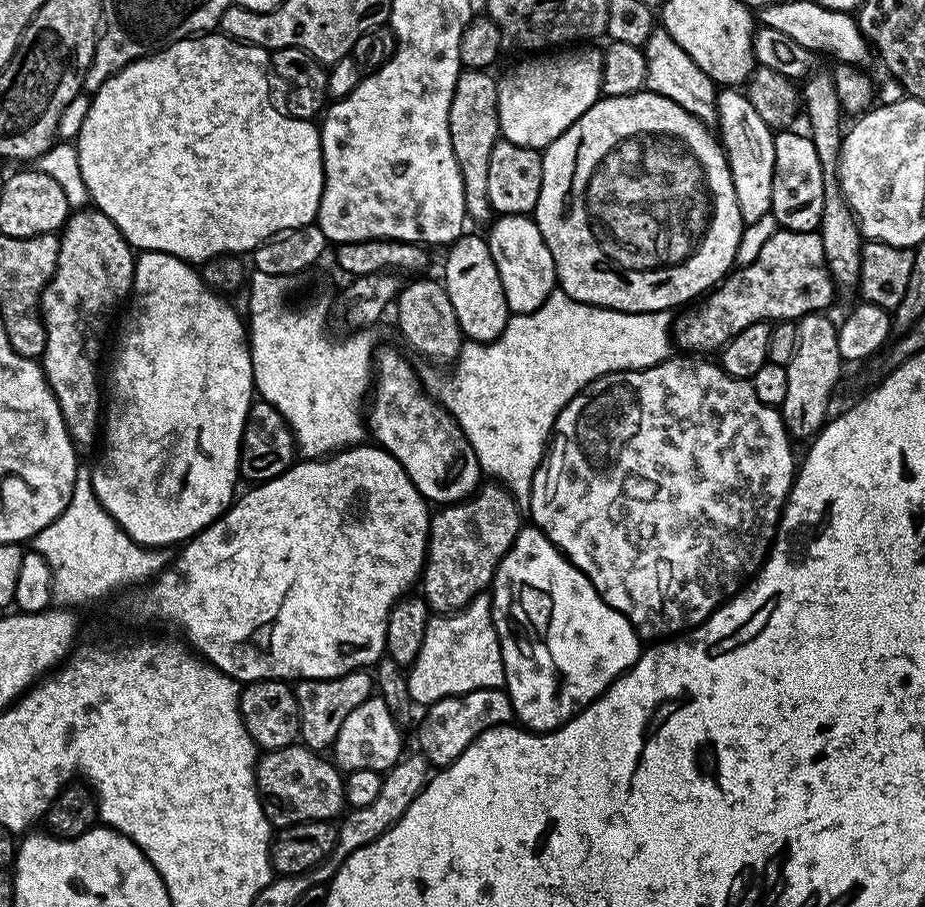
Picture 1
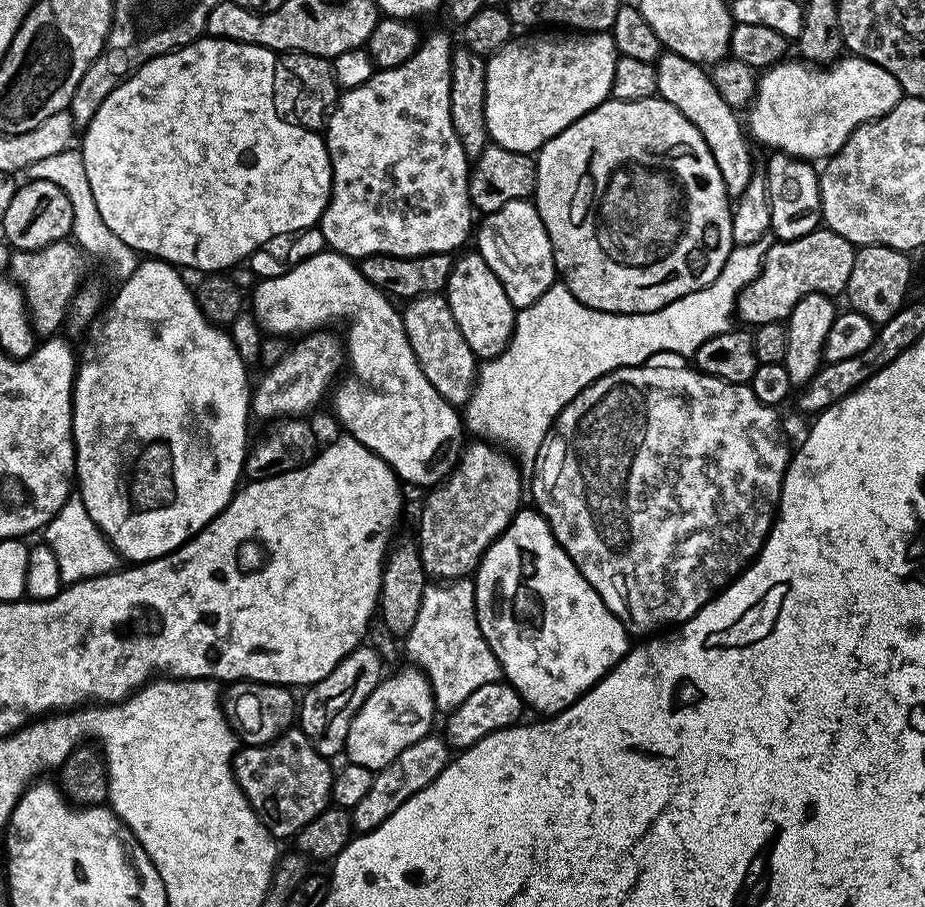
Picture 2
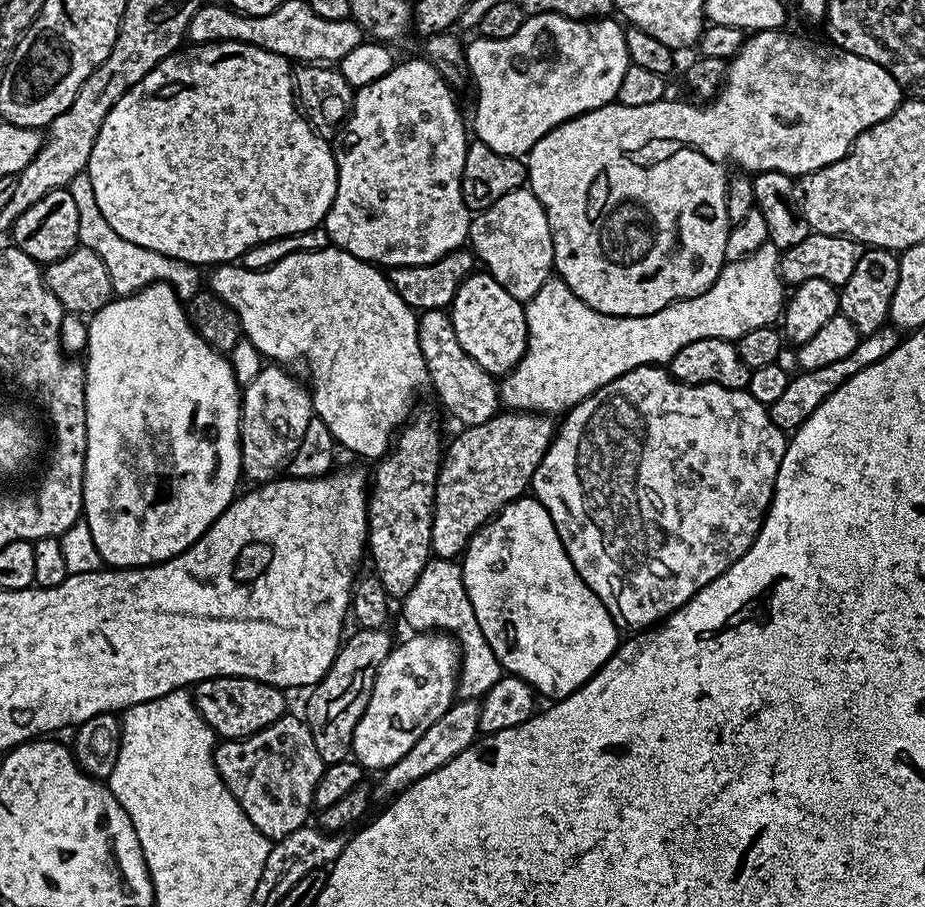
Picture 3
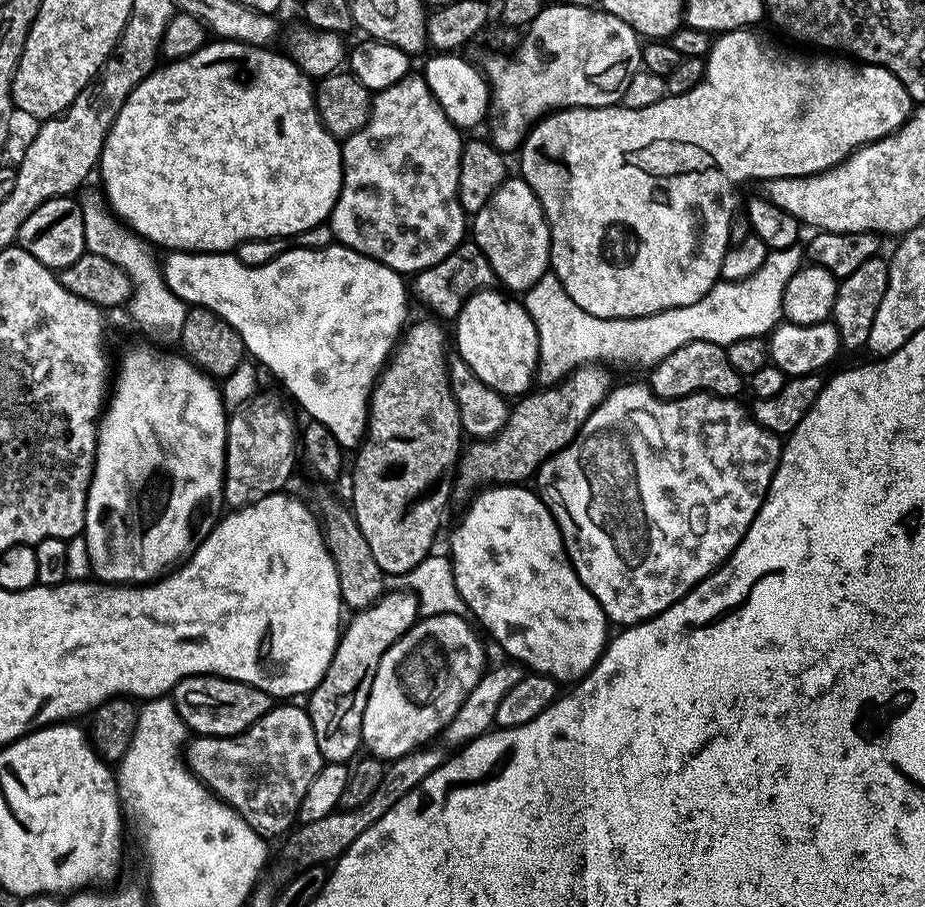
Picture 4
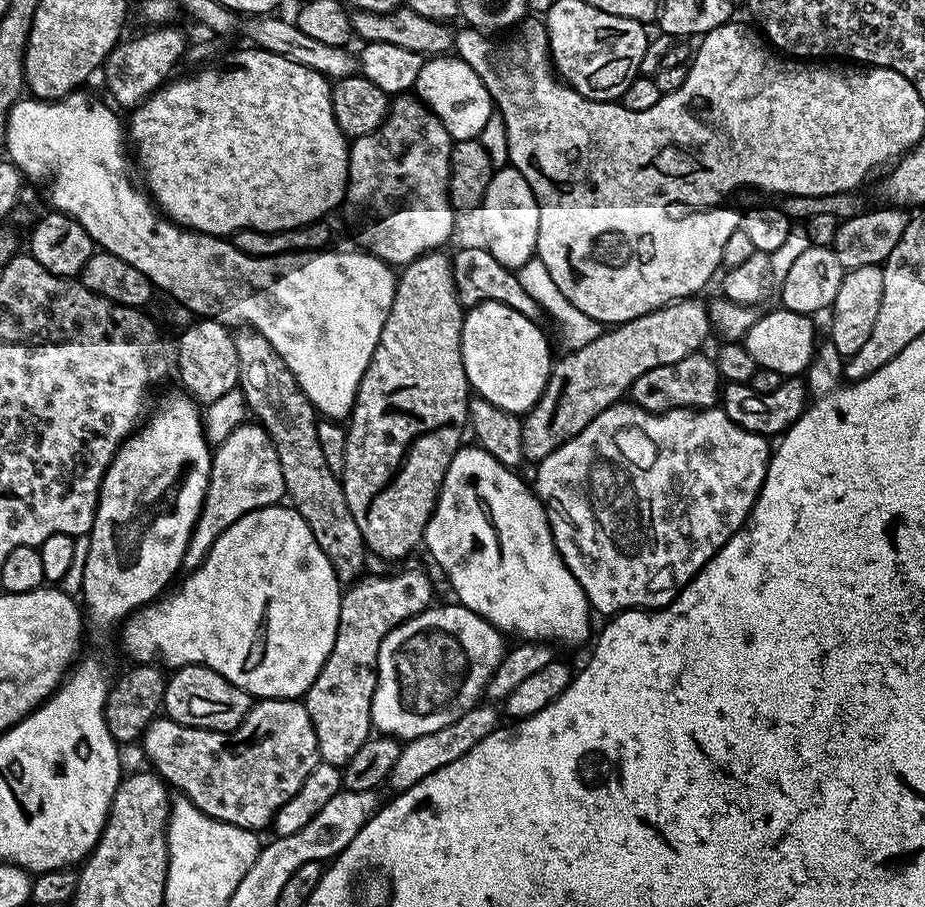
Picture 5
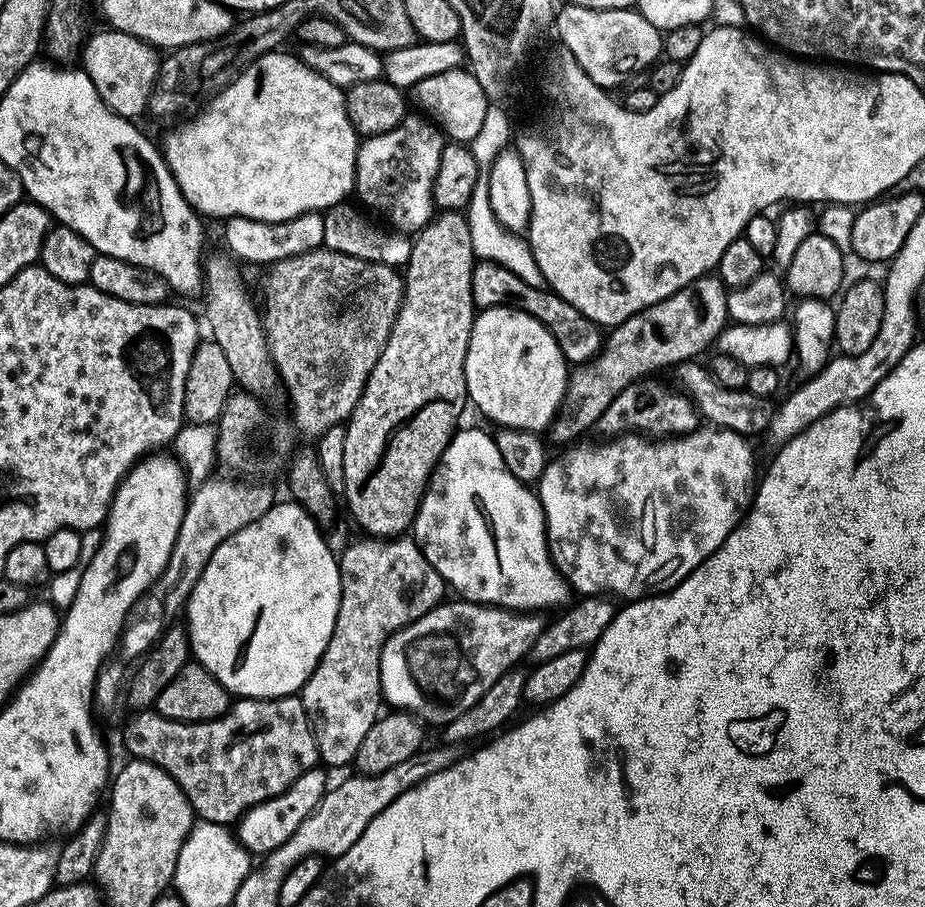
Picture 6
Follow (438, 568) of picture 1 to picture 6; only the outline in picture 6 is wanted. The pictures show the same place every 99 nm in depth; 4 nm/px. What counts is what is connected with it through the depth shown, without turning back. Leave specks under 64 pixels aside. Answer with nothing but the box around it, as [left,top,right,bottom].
[547,275,730,446]

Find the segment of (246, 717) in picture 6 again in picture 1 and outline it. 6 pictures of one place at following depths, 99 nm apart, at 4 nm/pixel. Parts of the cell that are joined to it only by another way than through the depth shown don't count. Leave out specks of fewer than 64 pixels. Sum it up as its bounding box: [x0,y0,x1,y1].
[256,742,345,829]

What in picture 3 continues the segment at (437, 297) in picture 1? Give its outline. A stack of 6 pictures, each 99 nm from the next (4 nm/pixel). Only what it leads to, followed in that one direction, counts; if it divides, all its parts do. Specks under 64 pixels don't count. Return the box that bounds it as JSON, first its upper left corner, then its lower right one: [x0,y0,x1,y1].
[418,310,498,426]

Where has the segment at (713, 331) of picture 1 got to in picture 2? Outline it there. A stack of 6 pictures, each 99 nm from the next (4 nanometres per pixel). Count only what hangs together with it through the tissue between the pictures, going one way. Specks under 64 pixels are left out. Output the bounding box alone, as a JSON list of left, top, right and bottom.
[736,226,856,326]

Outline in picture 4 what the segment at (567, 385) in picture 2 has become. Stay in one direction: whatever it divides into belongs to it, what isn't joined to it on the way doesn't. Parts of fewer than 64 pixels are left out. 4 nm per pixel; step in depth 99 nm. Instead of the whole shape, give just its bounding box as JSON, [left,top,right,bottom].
[522,246,802,386]

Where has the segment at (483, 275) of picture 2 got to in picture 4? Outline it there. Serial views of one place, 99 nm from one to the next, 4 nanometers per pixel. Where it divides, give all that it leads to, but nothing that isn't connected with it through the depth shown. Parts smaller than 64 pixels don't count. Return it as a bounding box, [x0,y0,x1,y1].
[454,290,540,398]

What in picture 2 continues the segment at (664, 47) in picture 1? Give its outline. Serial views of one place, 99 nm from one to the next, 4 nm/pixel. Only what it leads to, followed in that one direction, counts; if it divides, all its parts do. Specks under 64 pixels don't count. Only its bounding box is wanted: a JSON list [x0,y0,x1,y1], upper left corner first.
[655,50,754,198]

